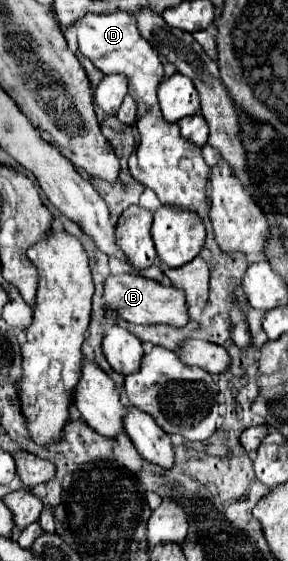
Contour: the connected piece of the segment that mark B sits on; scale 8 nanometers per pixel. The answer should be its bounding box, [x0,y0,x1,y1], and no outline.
[104,275,190,327]

